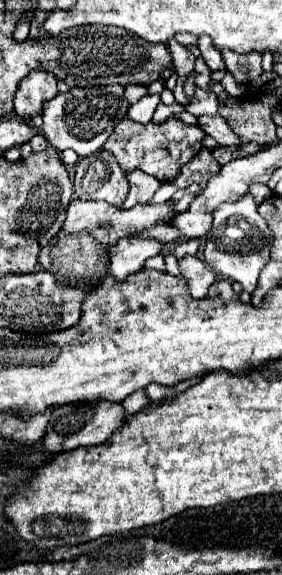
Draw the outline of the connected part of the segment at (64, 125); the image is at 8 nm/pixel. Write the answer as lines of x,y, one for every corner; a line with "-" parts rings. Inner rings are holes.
90,86
90,88
70,88
66,94
56,94
56,98
44,102
42,106
42,130
50,146
56,150
72,148
78,156
90,156
102,148
106,138
112,134
116,124
126,116
130,108
124,98
124,86

